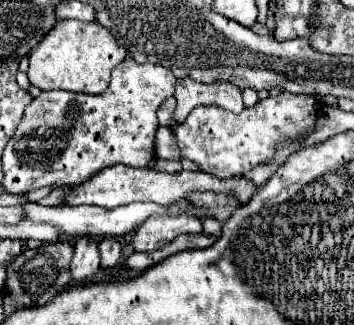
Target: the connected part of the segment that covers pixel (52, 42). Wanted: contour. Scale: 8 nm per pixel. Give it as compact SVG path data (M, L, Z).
M65 19L59 21L29 53L29 81L31 85L47 89L65 89L77 93L103 93L109 85L111 71L127 57L127 51L117 45L113 35L99 23L83 23Z

